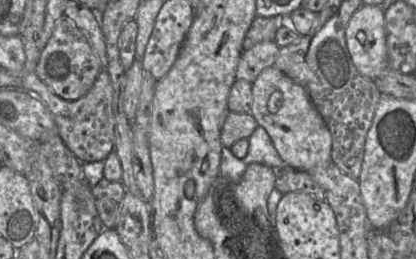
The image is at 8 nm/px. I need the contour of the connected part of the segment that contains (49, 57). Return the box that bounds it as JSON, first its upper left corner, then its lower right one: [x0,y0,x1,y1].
[33,16,101,101]

